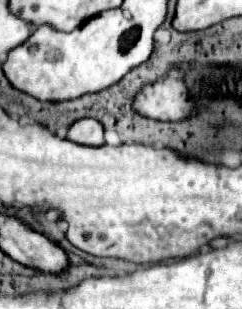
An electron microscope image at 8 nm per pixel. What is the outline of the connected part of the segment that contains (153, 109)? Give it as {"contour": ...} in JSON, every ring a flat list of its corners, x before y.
{"contour":[[183,70,169,72,159,82,143,86,135,104,135,112,155,120,181,120,191,112,187,88,183,84]]}

